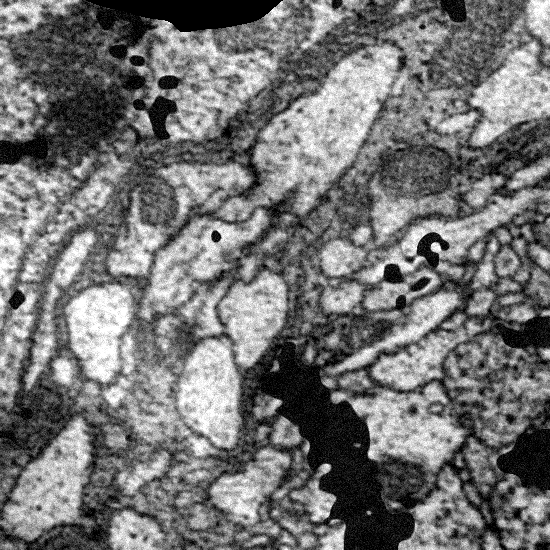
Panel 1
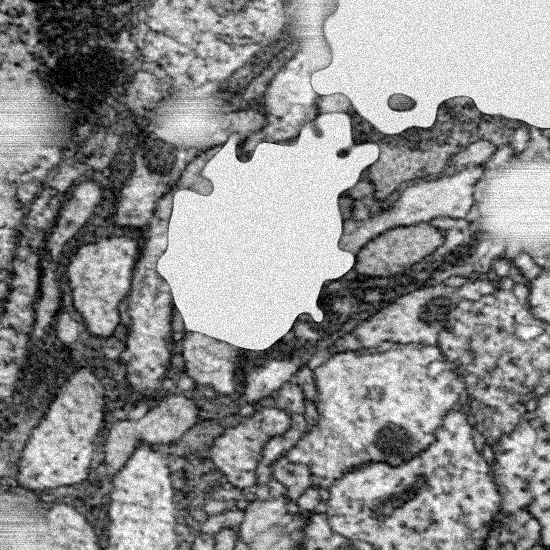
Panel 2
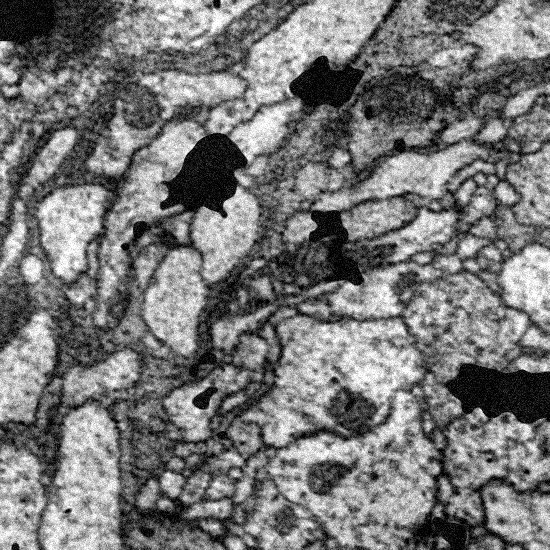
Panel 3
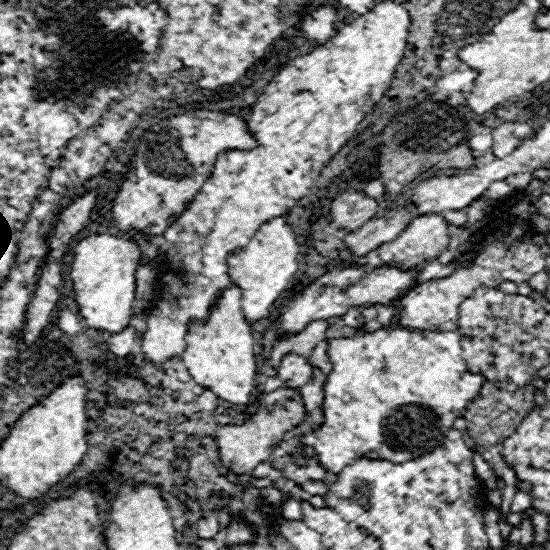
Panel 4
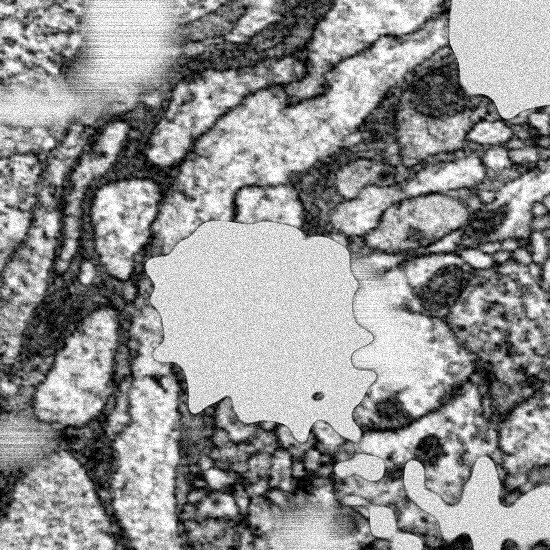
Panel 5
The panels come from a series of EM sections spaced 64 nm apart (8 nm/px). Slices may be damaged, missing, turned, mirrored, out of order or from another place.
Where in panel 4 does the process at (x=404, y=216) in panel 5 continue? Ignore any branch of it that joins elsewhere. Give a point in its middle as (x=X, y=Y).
(x=429, y=235)

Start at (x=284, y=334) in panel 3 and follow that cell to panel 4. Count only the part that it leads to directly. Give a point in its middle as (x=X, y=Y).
(x=393, y=394)

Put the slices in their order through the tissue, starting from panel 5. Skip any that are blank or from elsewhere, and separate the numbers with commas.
5, 2, 3, 1, 4

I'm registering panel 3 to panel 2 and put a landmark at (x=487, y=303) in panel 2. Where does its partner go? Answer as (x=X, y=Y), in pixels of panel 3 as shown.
(x=453, y=281)

